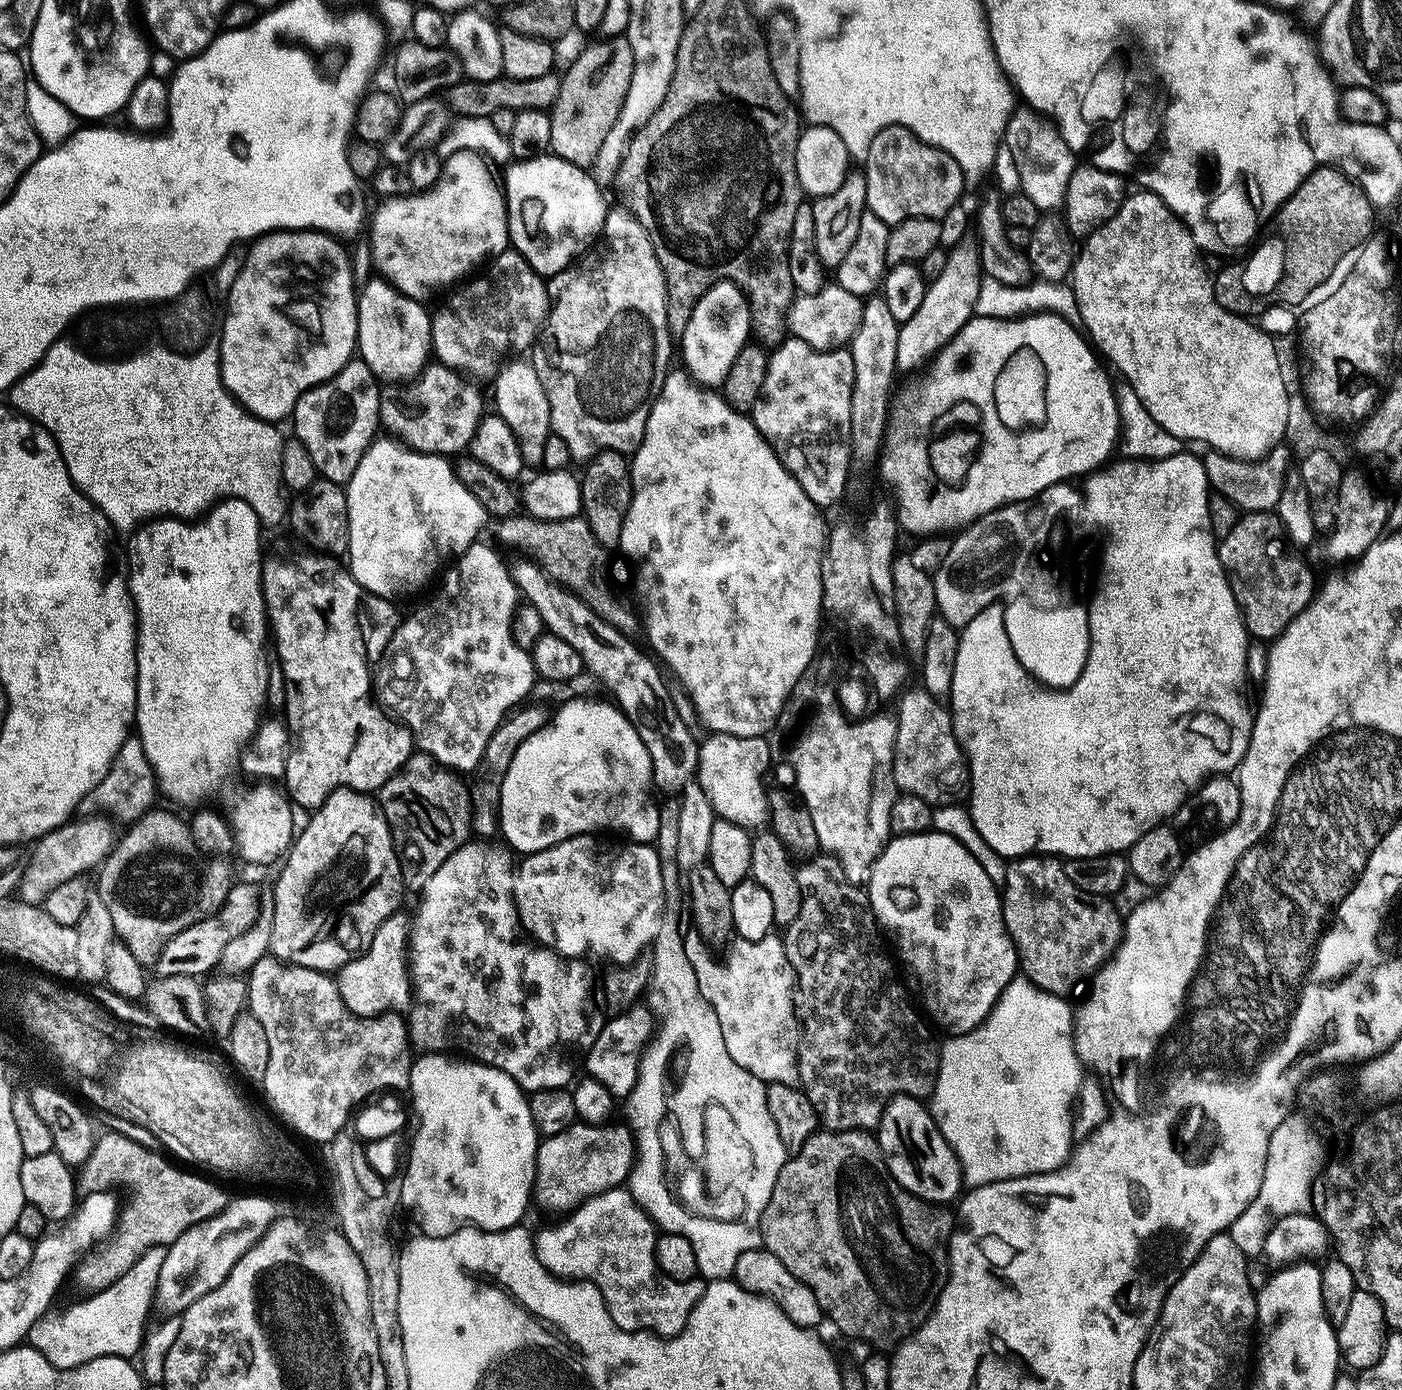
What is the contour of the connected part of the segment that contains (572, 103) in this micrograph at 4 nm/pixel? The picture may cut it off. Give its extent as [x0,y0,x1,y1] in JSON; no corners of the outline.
[550,35,634,170]

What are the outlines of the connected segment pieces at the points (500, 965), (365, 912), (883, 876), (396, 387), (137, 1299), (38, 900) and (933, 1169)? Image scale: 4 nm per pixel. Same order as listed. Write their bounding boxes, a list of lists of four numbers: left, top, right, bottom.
[[410,842,602,1094],[270,788,404,973],[866,830,1018,1036],[380,362,486,458],[27,1248,164,1368],[19,814,118,905],[878,1096,965,1206]]

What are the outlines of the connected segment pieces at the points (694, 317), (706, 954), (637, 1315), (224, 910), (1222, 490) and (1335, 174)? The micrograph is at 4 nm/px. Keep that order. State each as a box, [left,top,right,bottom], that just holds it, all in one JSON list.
[[678,280,752,386],[684,930,800,1088],[534,1187,705,1338],[154,883,261,978],[1203,446,1292,512],[1275,166,1374,314]]

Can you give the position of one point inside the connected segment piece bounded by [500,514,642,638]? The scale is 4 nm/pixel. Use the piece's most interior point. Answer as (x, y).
(567, 550)

